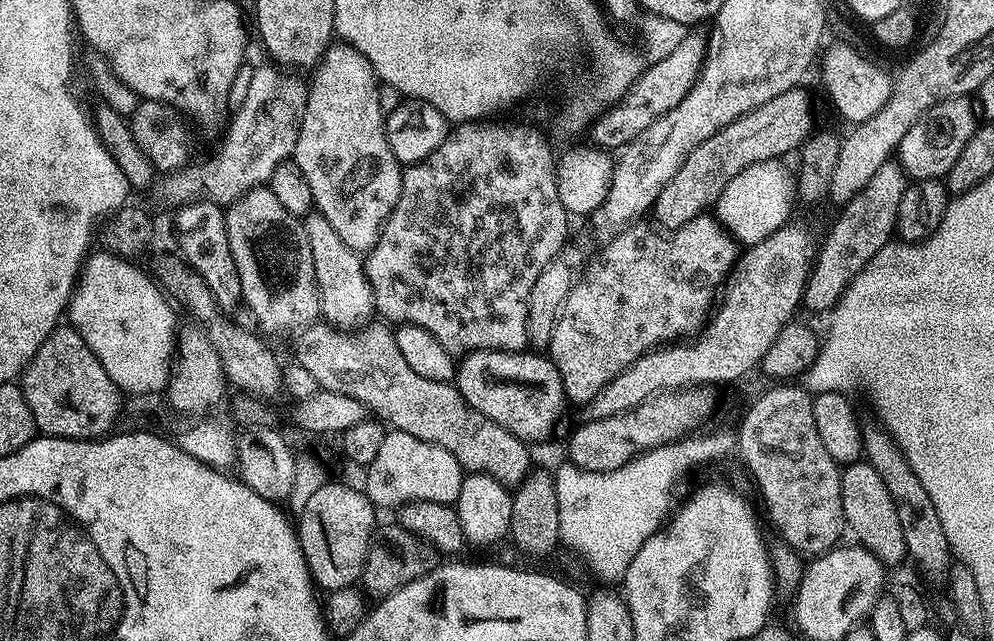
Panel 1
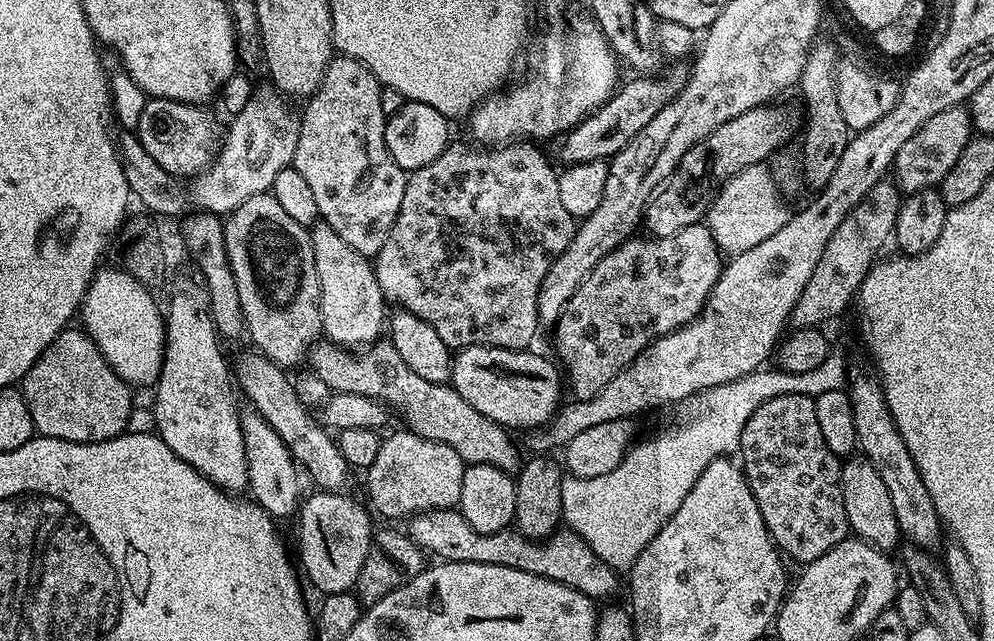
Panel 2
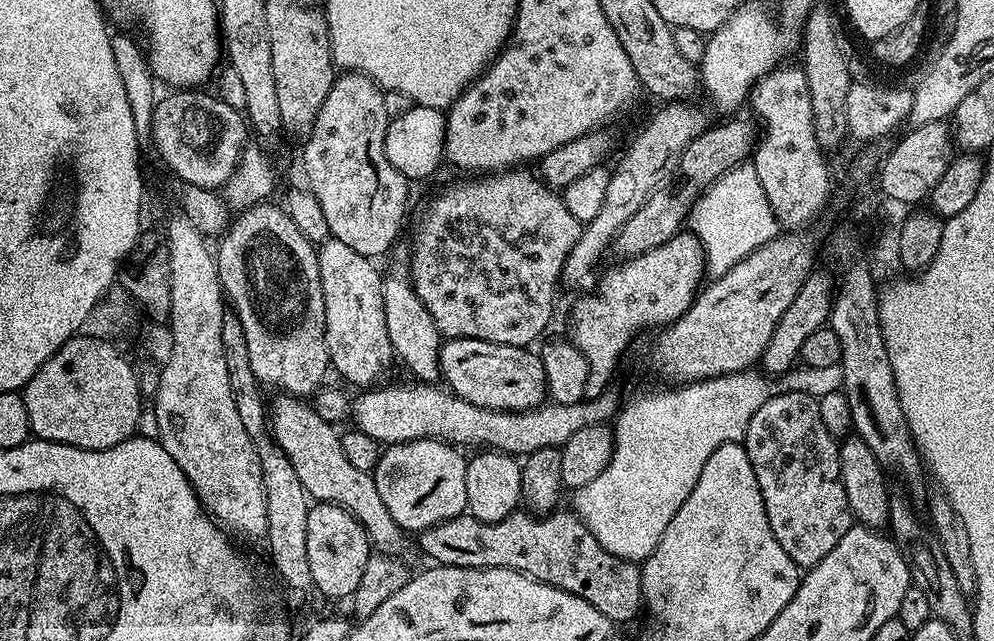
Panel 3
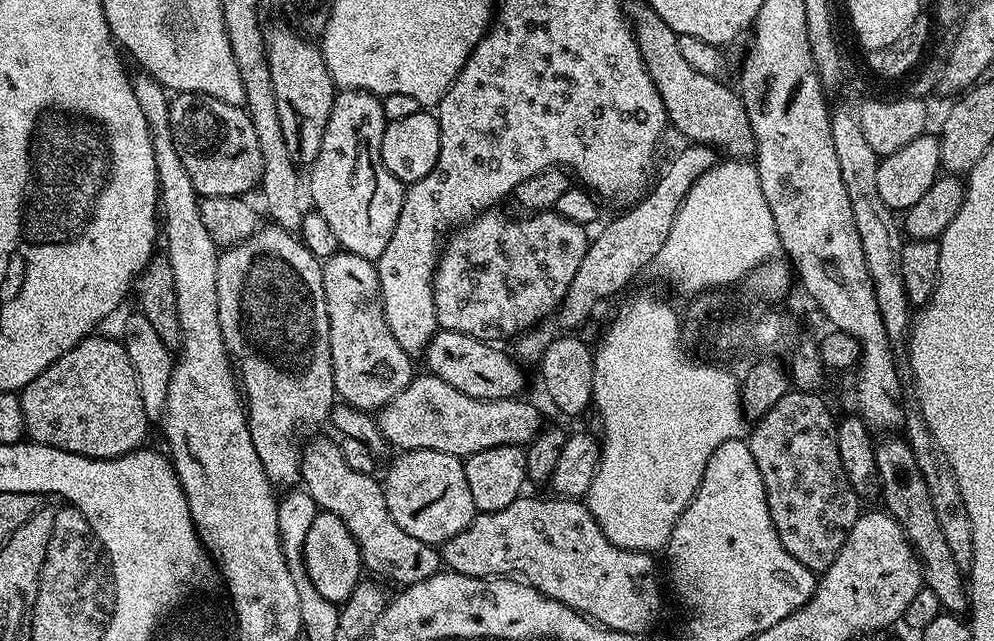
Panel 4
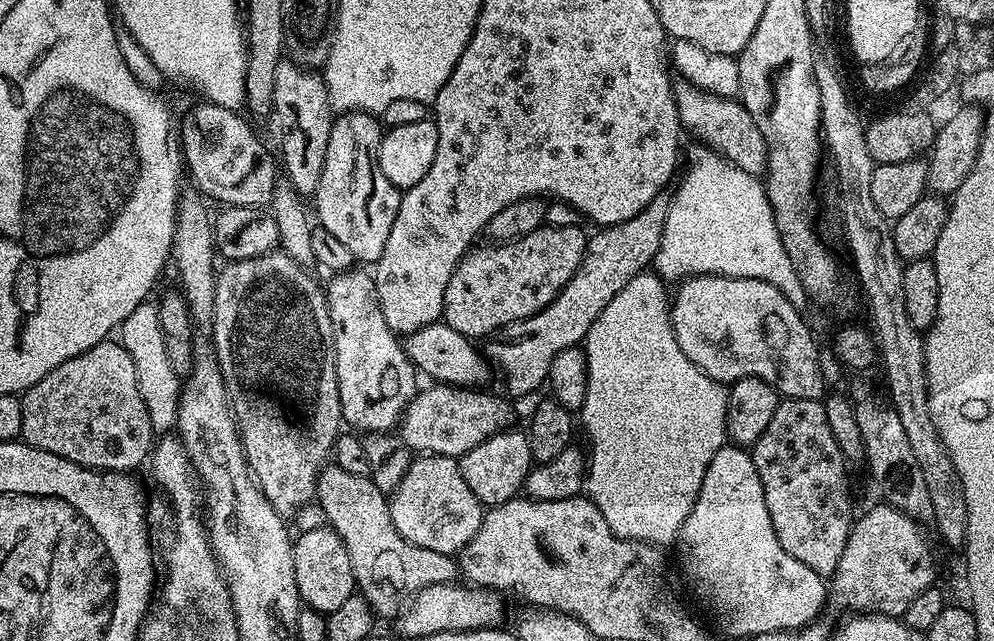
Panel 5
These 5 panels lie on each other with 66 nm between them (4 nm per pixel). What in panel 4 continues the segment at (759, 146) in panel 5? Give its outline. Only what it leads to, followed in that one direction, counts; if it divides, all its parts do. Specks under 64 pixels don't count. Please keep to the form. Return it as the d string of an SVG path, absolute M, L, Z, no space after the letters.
M646 2L628 4L626 16L636 35L638 50L642 54L642 62L666 106L668 123L677 128L685 141L693 145L707 145L715 148L725 157L736 162L744 162L756 155L756 135L752 133L750 118L746 114L746 106L740 100L739 91L735 87L727 88L716 76L707 76L694 70L689 53L680 49L681 37L676 35L658 14Z

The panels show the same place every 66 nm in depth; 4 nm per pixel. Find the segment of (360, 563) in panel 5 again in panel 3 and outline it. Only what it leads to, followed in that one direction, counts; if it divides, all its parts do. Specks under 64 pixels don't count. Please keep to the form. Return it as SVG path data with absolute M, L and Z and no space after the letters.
M280 399L284 400L276 400L273 404L271 401L270 404L270 432L286 458L290 458L290 466L294 466L294 474L298 474L298 482L302 482L309 497L322 504L337 504L345 508L366 530L369 545L377 553L403 557L409 537L398 526L398 522L390 518L390 510L386 510L378 494L372 473L354 470L354 466L350 466L342 450L341 433L337 425L323 420L315 407L305 399Z

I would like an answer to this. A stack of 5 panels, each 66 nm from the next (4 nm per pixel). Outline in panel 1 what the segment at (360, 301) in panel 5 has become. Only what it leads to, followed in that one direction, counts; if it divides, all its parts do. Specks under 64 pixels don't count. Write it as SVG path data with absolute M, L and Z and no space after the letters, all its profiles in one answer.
M310 211L303 217L302 223L306 242L310 242L310 258L314 258L314 274L323 317L336 326L359 325L374 312L372 288L364 274L361 253L350 250L350 246L342 242L342 237L334 231L330 222L326 222L321 212Z

